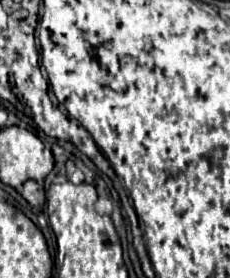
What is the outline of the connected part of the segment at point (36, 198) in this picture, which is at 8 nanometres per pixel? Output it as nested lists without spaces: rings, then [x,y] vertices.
[[[25,181],[21,195],[27,199],[29,205],[43,205],[45,203],[45,191],[37,181]]]

